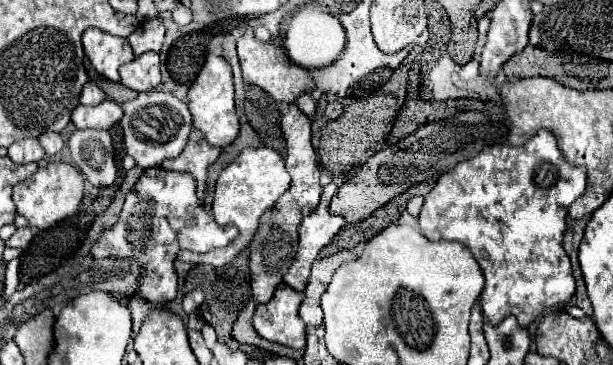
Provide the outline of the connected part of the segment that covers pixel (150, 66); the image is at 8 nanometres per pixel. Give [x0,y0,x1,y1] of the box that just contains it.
[119,53,161,93]

